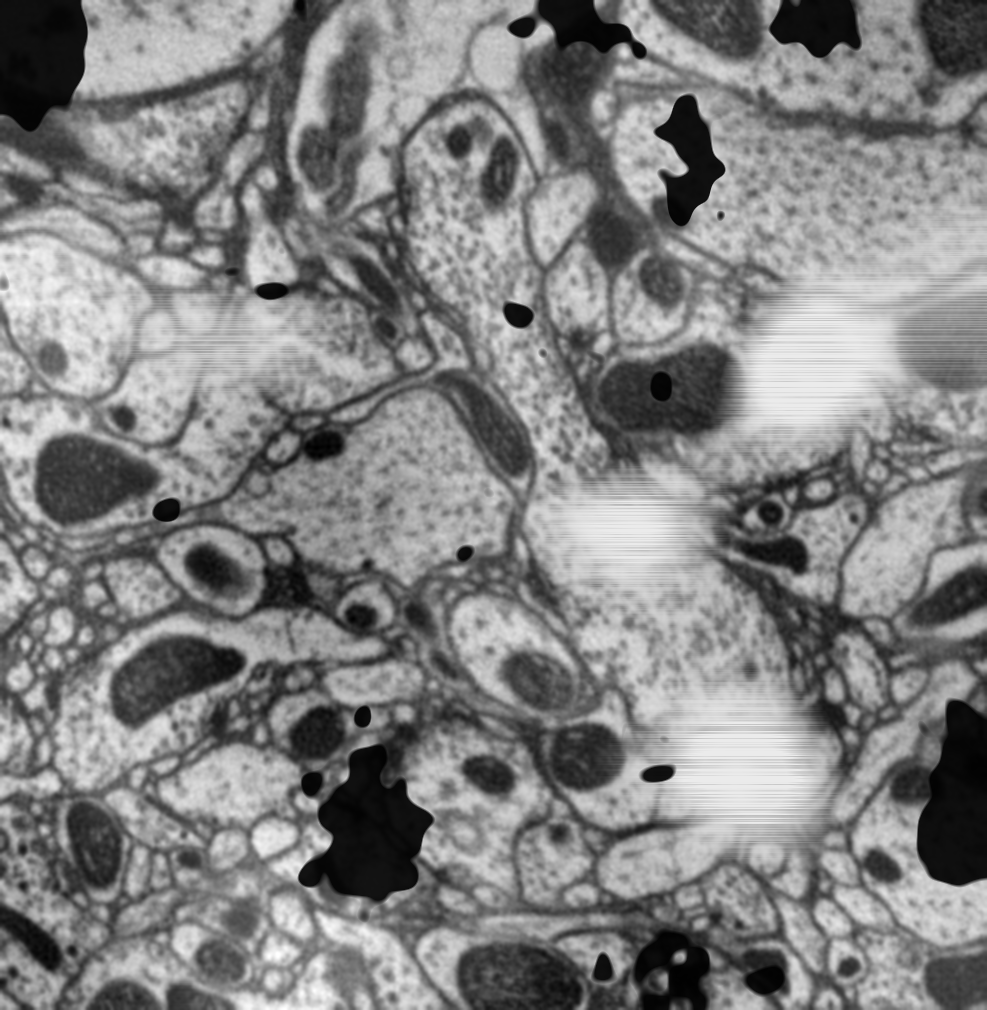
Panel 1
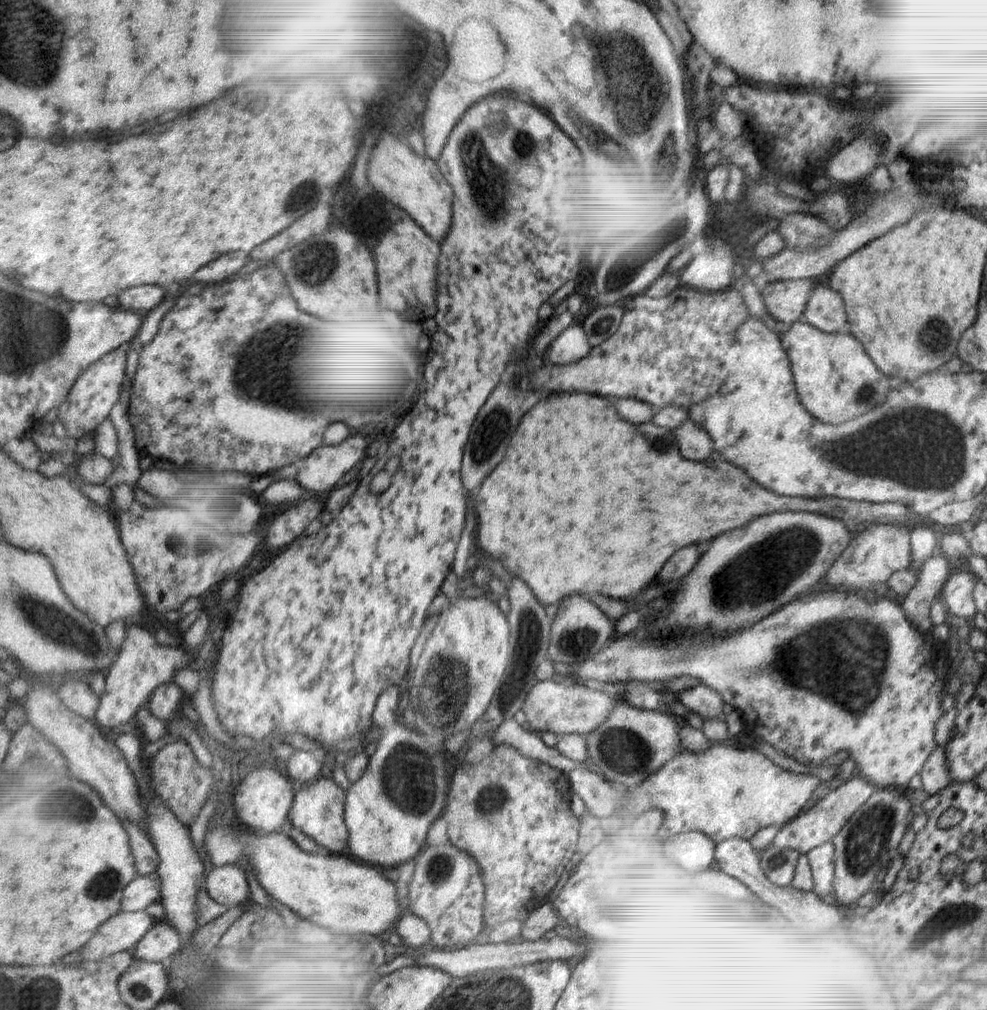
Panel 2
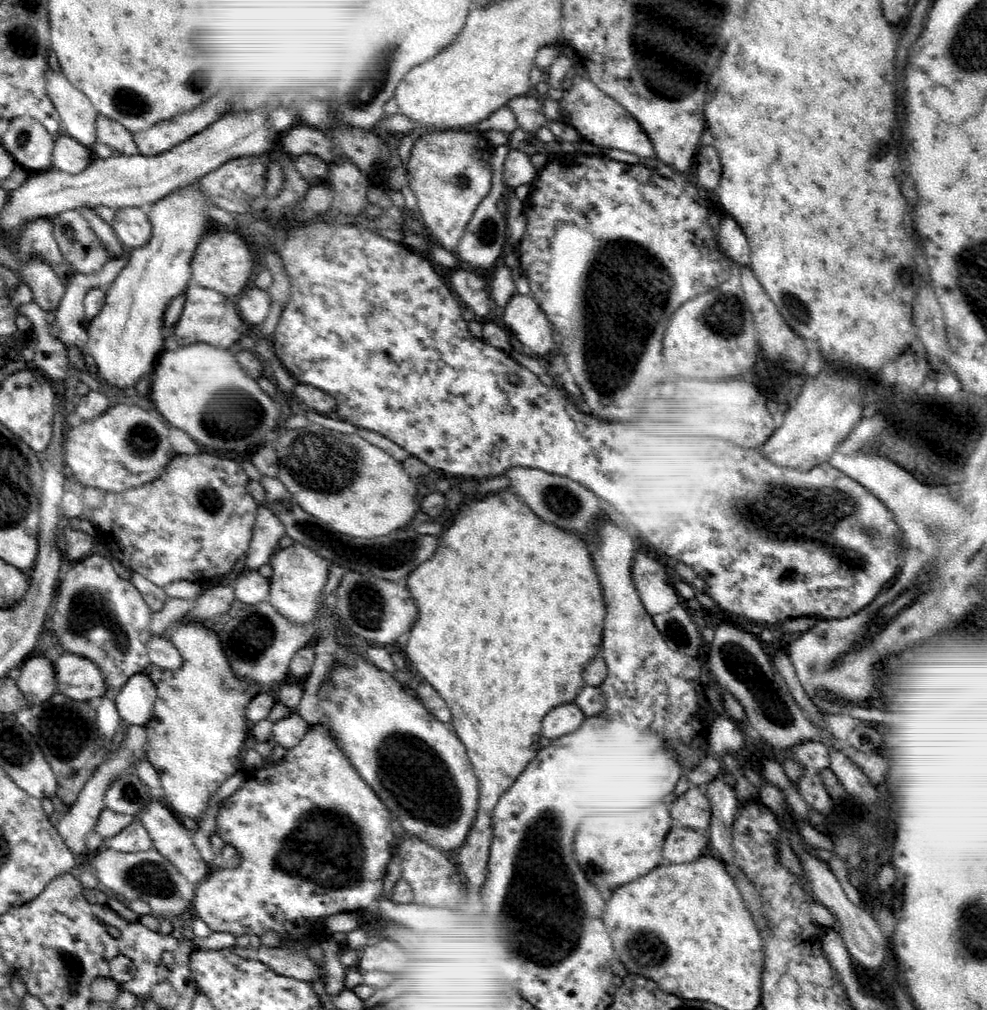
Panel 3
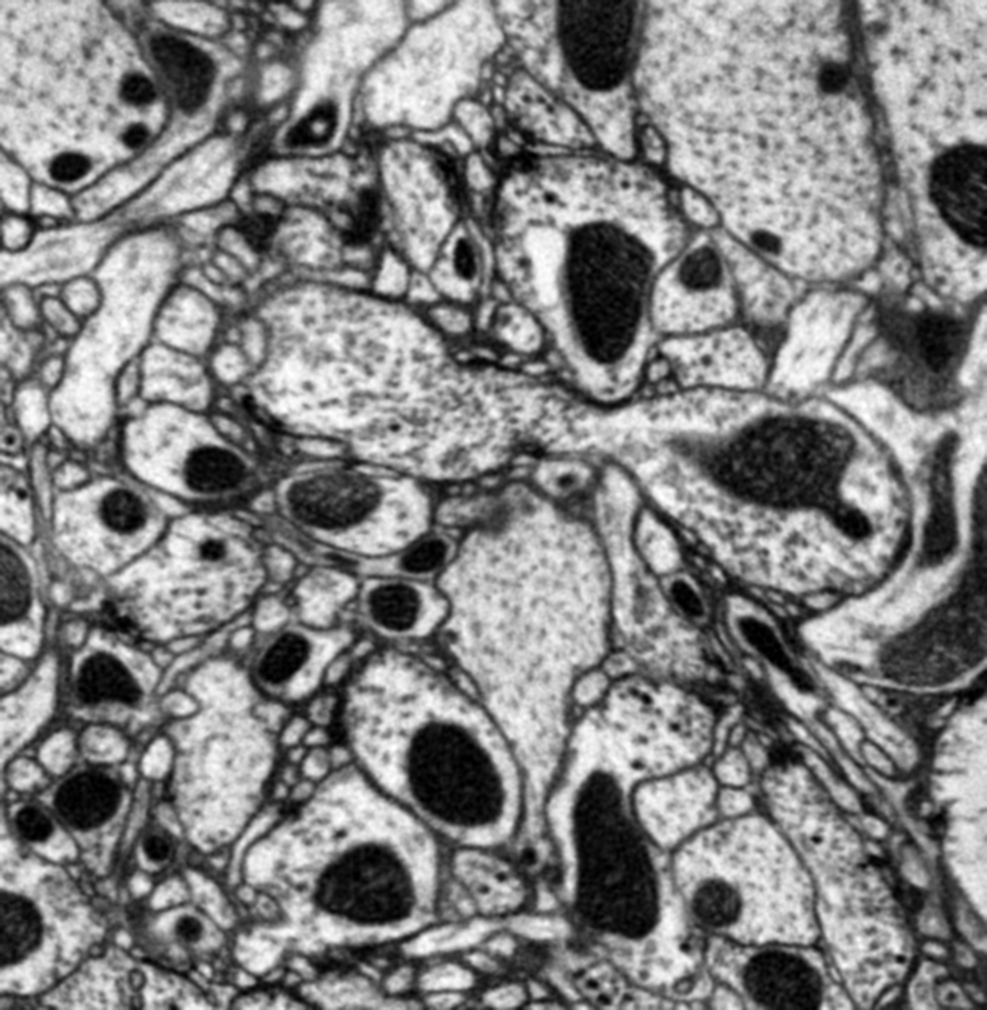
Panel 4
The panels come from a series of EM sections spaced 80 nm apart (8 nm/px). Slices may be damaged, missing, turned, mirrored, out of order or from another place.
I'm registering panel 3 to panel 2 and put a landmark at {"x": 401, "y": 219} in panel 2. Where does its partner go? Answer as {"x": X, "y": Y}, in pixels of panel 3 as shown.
{"x": 770, "y": 416}

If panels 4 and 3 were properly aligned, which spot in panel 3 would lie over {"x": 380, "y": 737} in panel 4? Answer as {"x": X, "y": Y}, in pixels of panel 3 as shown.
{"x": 343, "y": 728}

